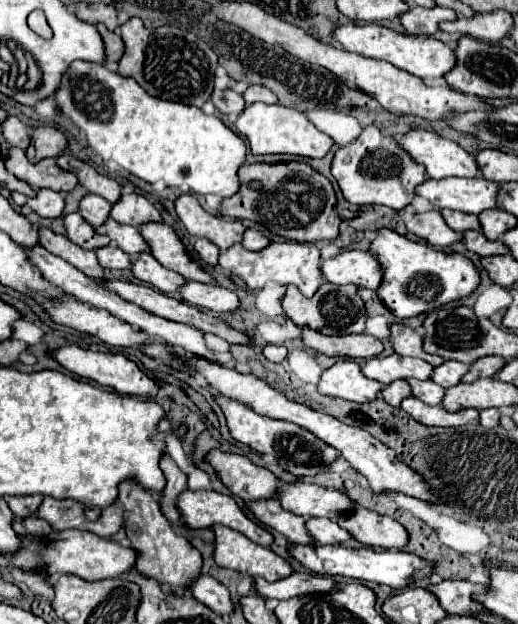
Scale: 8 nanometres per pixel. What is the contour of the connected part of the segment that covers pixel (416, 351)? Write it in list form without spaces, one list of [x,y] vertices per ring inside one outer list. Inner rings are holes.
[[[395,323],[395,325],[391,325],[391,335],[393,335],[395,353],[423,359],[423,361],[431,363],[433,367],[443,365],[443,361],[445,361],[443,357],[429,355],[429,353],[423,351],[423,333],[421,333],[421,331],[409,329],[409,327],[405,327],[403,323]]]

